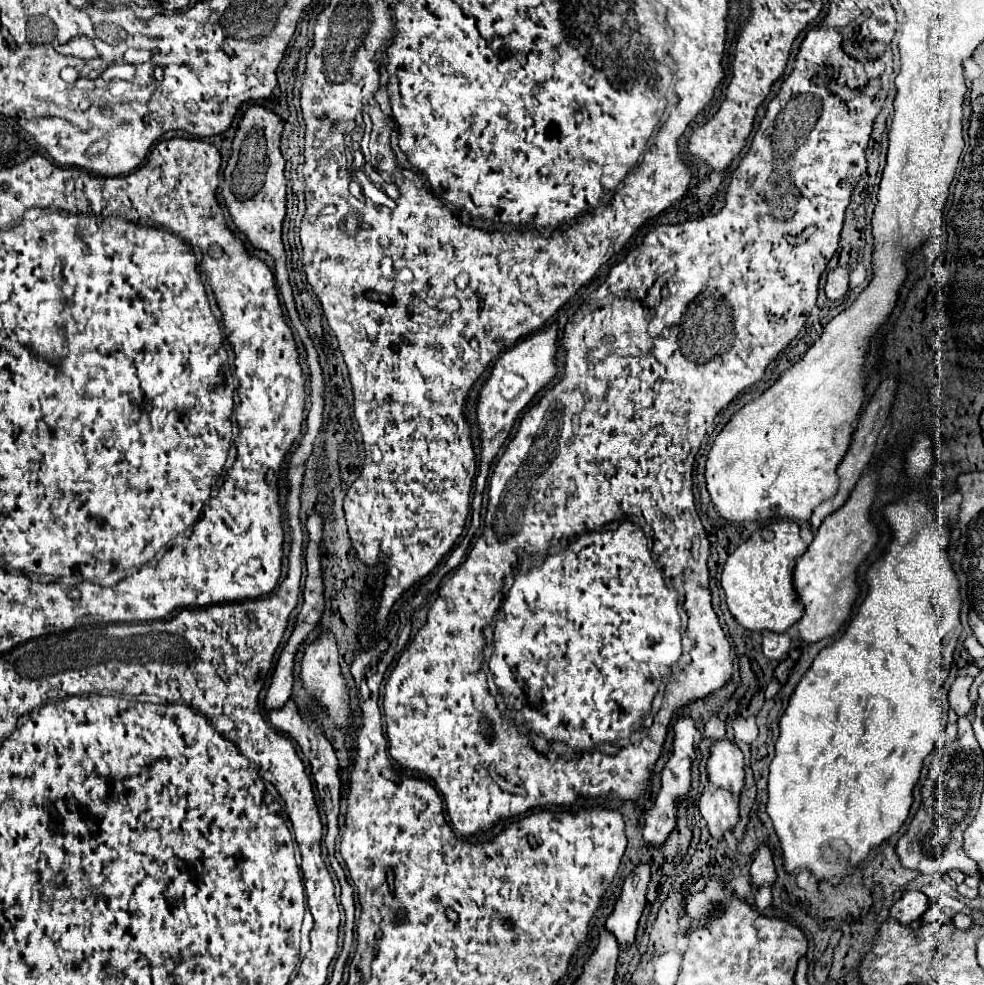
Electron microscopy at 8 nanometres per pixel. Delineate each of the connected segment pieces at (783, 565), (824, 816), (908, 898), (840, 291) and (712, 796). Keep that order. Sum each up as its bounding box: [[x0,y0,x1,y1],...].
[[722,520,808,632],[766,494,962,882],[890,890,928,924],[826,268,848,300],[698,786,738,840]]

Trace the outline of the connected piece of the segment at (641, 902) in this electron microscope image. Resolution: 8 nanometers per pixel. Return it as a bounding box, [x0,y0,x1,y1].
[606,864,650,950]

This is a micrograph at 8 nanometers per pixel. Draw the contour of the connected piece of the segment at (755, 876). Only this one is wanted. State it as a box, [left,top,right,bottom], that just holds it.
[750,844,776,888]

